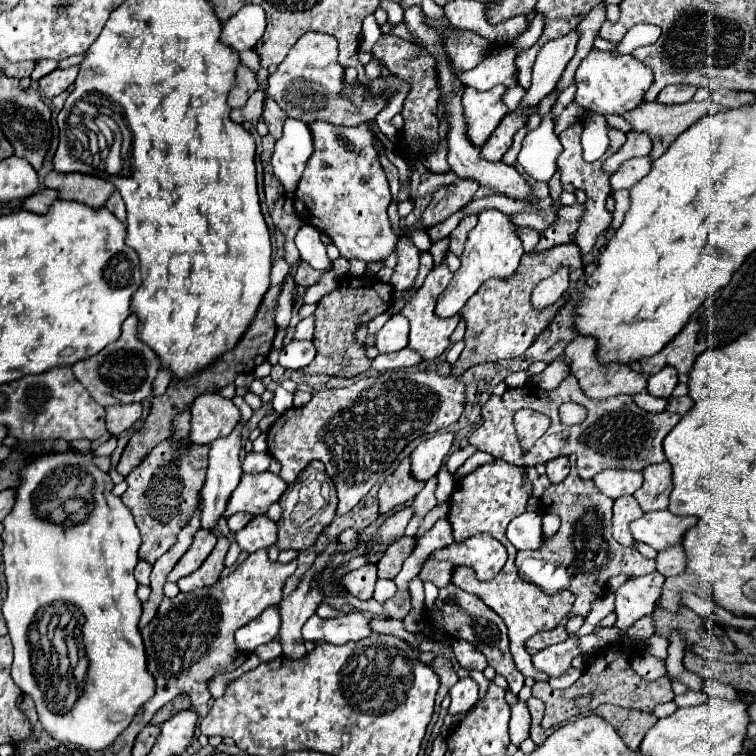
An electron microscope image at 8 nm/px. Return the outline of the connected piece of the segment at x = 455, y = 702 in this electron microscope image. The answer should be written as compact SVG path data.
M459 678L459 682L451 688L451 706L447 708L449 716L463 714L471 710L479 700L479 686L473 678Z

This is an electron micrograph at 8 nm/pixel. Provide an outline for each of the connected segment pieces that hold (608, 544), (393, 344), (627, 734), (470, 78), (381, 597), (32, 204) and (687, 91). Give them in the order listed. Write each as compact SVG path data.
M569 456L571 472L569 476L559 482L551 484L545 494L541 496L541 512L553 512L561 516L561 528L555 536L547 536L539 550L535 552L517 552L517 570L523 580L533 582L543 588L559 588L571 590L575 598L575 606L561 624L549 632L541 632L531 636L525 646L531 650L543 650L555 642L563 642L568 638L566 631L567 620L573 615L587 616L589 604L601 596L607 588L607 580L615 574L629 574L629 576L645 576L655 570L655 562L641 556L637 550L621 546L609 532L611 508L613 500L603 496L593 480L583 480L577 472L575 456Z
M395 314L375 334L375 348L381 354L397 352L407 346L407 334L409 334L409 320L405 320L405 316L401 316L401 314Z
M601 704L599 708L595 708L595 714L603 716L609 724L613 724L617 734L623 738L623 742L631 750L639 748L645 732L657 722L657 718L653 714L625 710L621 706L613 706L613 704Z
M509 46L505 50L503 48L495 50L477 68L473 68L465 74L459 72L459 69L455 68L453 63L451 63L451 66L453 66L453 72L457 72L457 76L461 78L463 84L475 86L479 90L489 90L491 86L497 86L497 84L505 84L507 88L517 84L517 66L515 66L513 46Z
M378 579L375 584L373 598L379 602L384 602L395 594L397 587L392 580Z
M41 188L41 192L29 196L23 200L23 208L35 214L45 214L49 212L49 206L59 198L59 192L51 190L51 188Z
M667 86L659 92L657 102L661 104L685 104L693 98L695 88L693 86Z

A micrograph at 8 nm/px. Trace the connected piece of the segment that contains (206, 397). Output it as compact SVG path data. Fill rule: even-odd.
M219 392L201 394L191 404L191 432L189 438L195 444L211 444L213 440L231 434L241 414L239 408L223 398Z

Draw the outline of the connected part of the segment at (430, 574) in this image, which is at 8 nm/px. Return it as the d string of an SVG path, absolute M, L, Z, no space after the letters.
M427 560L419 572L419 578L423 582L431 582L435 584L437 588L445 588L447 584L451 584L451 578L453 578L453 566L445 564L445 562L433 562L433 560Z

